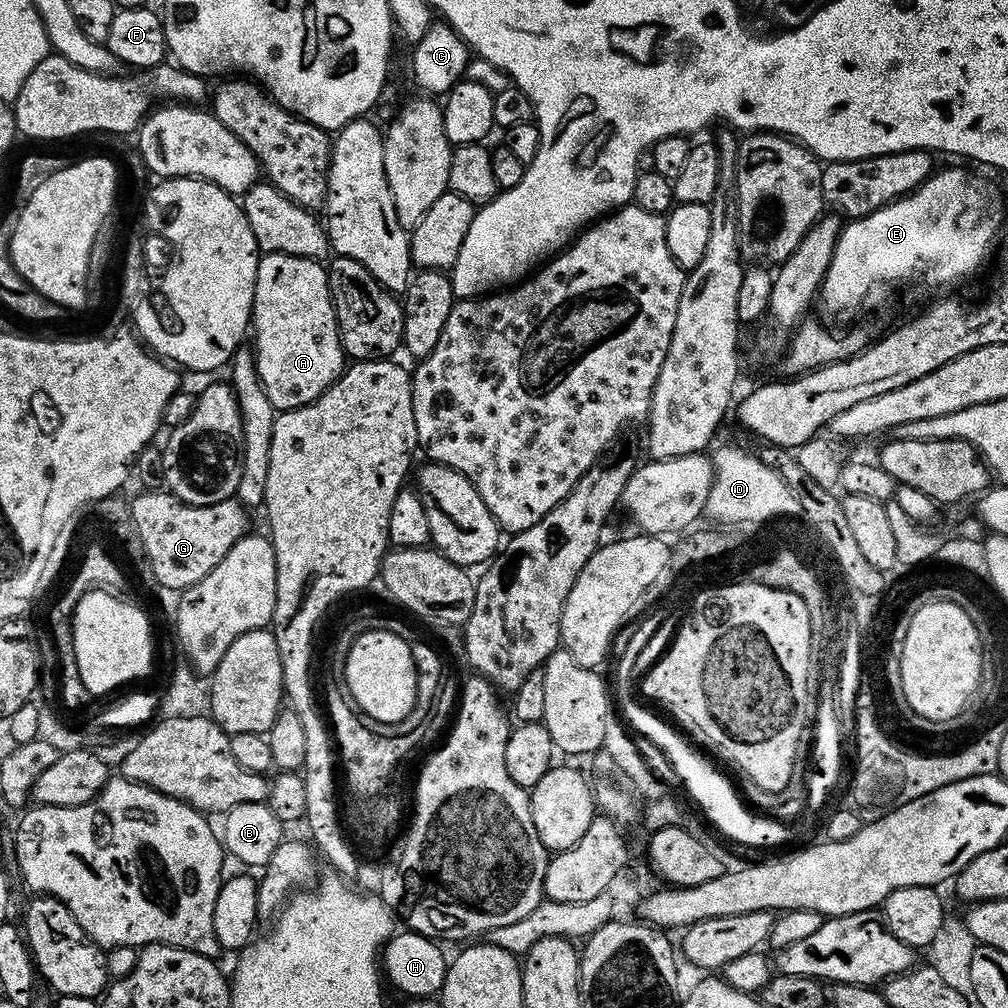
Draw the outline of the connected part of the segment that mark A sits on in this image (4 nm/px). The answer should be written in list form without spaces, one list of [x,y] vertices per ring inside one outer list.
[[[265,252],[258,262],[258,274],[254,282],[251,327],[256,328],[254,353],[257,373],[260,375],[266,398],[280,412],[291,412],[320,397],[344,372],[346,357],[340,341],[340,327],[332,305],[328,285],[328,269],[321,261],[298,258],[290,254]]]

